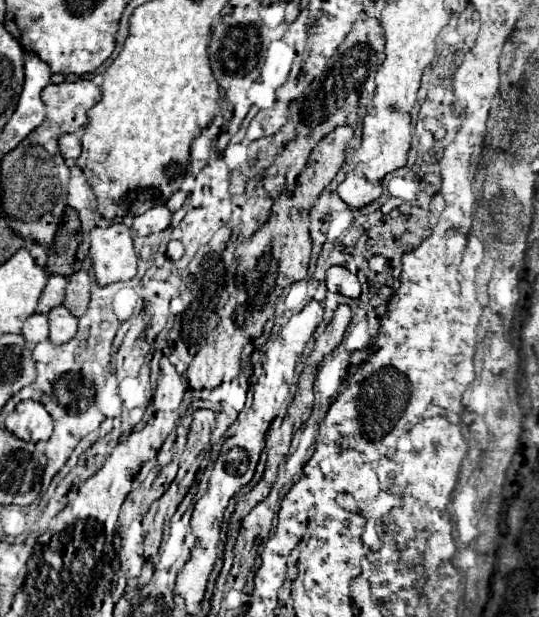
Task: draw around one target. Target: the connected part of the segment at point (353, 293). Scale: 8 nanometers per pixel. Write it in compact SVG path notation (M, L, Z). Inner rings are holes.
M335 265L327 271L327 289L341 293L345 297L351 297L351 299L357 299L359 293L361 293L357 277L351 271L347 271L345 267L339 267L339 265Z

